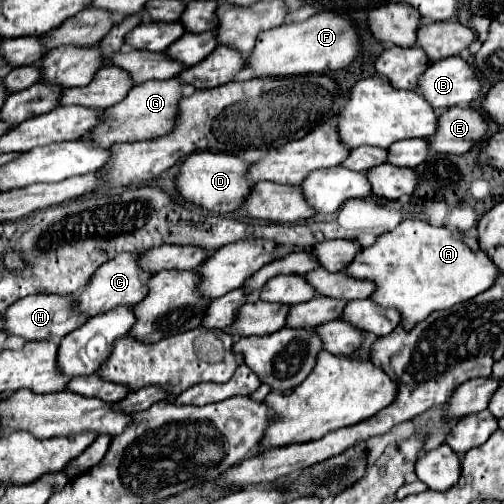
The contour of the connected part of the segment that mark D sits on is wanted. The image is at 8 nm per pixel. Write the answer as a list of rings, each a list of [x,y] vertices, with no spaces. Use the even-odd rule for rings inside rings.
[[[191,153],[183,163],[181,169],[175,177],[175,189],[177,193],[197,205],[203,207],[207,211],[215,211],[215,213],[231,213],[237,211],[243,205],[243,197],[247,197],[249,189],[253,187],[253,183],[249,183],[245,179],[245,171],[251,163],[237,159],[233,155],[225,155],[225,153]]]

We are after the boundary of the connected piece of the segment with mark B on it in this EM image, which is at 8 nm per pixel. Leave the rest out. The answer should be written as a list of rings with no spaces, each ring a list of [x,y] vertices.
[[[457,57],[431,63],[417,81],[419,95],[433,109],[467,105],[479,97],[479,77],[475,69]]]

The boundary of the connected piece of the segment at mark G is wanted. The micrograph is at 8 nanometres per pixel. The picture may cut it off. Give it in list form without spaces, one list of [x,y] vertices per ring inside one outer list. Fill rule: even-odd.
[[[177,79],[145,81],[141,85],[135,85],[123,101],[105,109],[101,123],[95,125],[95,129],[87,133],[85,137],[89,137],[99,147],[109,147],[119,141],[141,141],[141,139],[165,135],[175,125],[177,103],[181,97],[183,97],[183,83]]]

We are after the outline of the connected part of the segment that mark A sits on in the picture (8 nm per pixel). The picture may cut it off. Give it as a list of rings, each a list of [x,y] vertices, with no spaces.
[[[405,219],[393,231],[383,233],[373,245],[363,247],[343,271],[355,279],[375,281],[375,291],[369,299],[381,307],[395,307],[401,315],[399,325],[403,329],[415,327],[437,309],[449,309],[483,293],[483,289],[489,289],[495,283],[495,275],[499,275],[499,269],[495,269],[493,261],[479,249],[479,241],[473,235],[467,237],[465,233],[449,231],[447,227],[433,227],[421,219]]]

